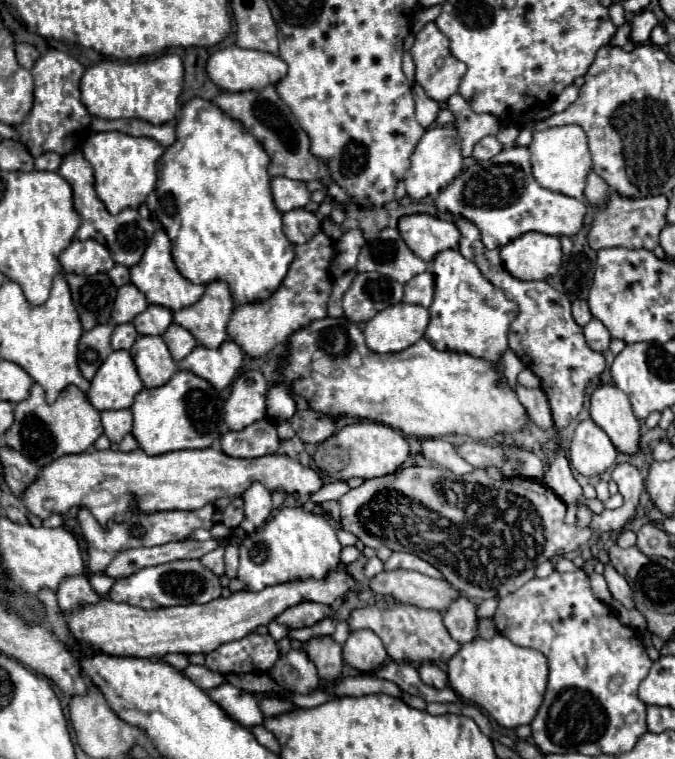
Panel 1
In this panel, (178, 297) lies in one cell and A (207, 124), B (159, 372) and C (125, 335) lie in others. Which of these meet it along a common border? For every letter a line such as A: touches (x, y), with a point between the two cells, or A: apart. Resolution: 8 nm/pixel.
A: touches (178, 269)
B: apart
C: apart

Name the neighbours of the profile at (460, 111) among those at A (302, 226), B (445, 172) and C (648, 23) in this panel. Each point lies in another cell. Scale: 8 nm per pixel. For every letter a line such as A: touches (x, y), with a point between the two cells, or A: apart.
A: apart
B: touches (459, 140)
C: apart

